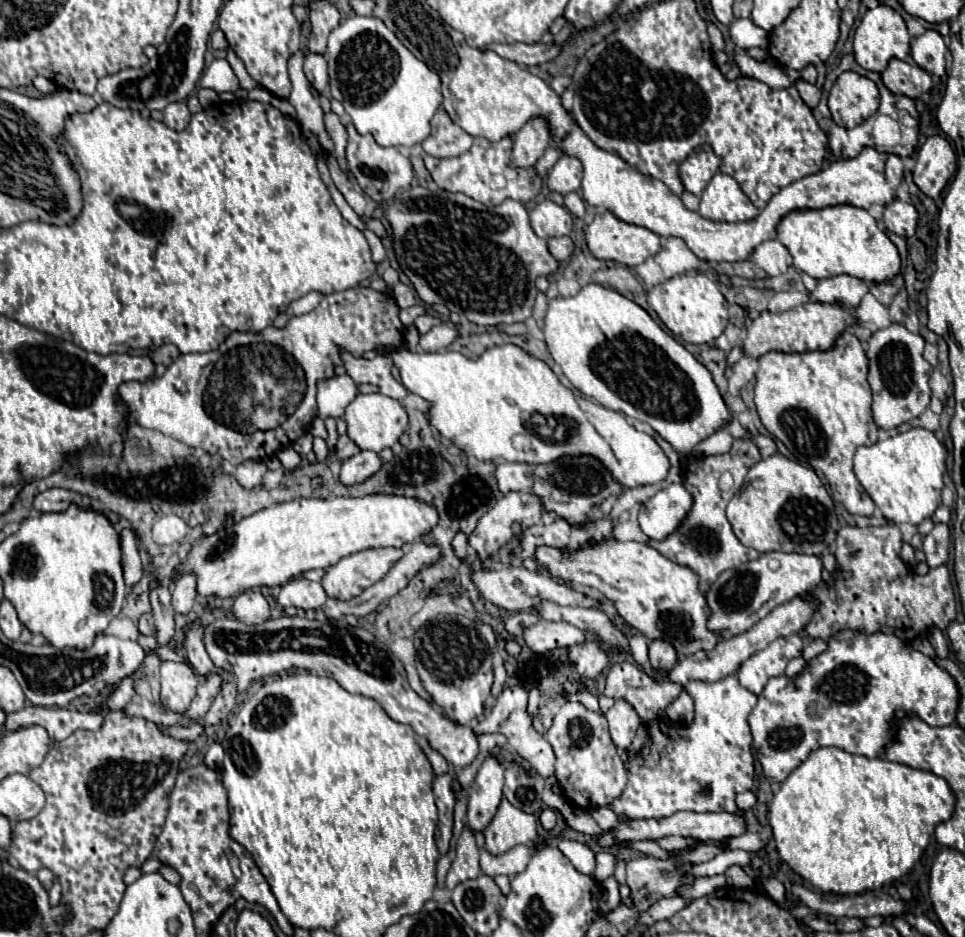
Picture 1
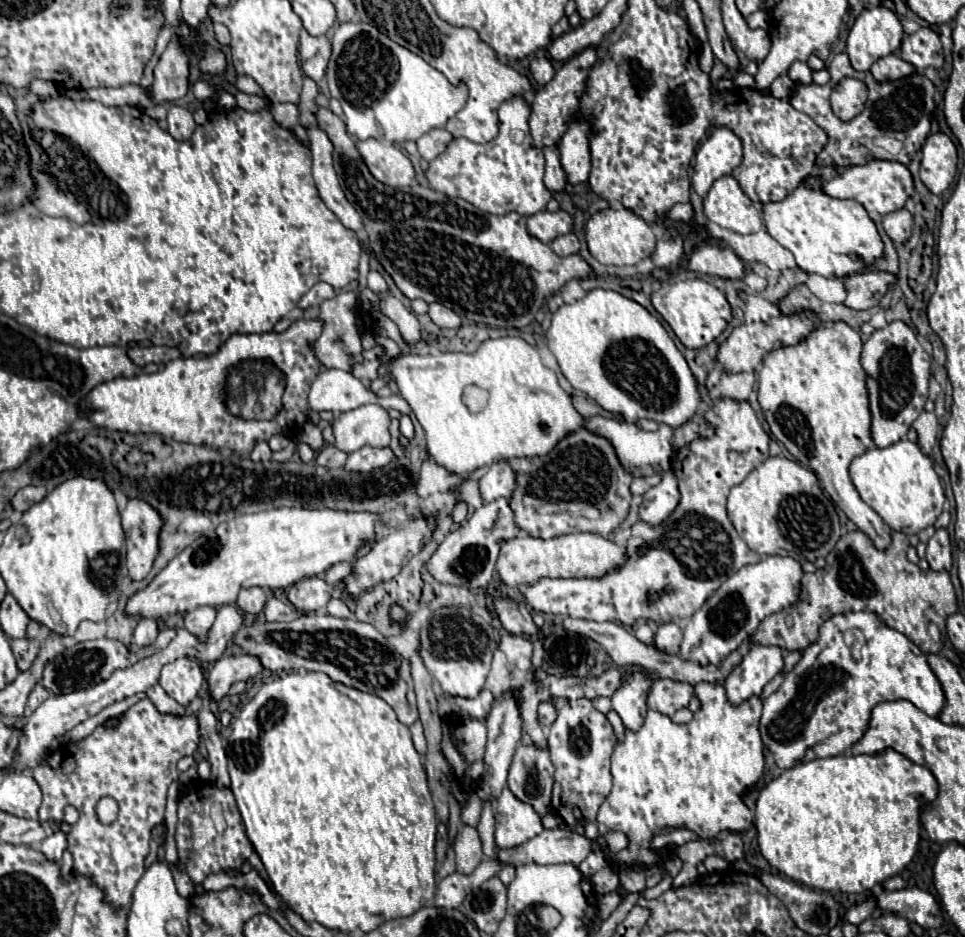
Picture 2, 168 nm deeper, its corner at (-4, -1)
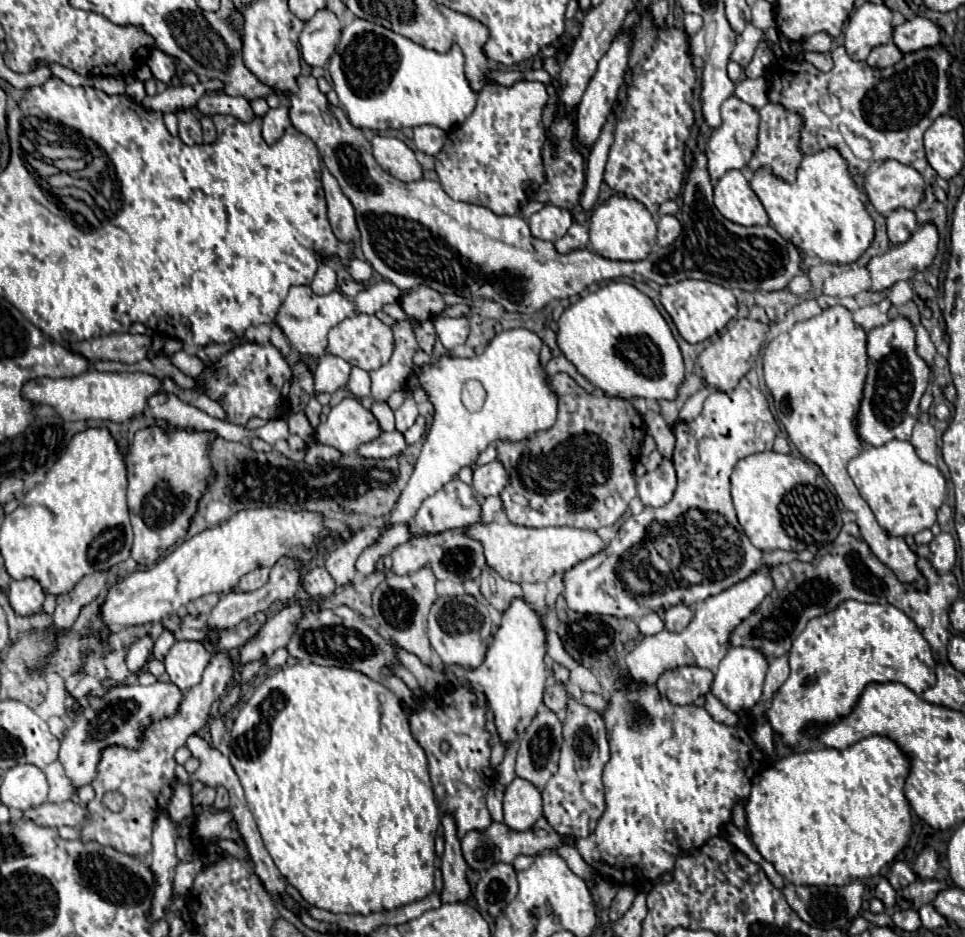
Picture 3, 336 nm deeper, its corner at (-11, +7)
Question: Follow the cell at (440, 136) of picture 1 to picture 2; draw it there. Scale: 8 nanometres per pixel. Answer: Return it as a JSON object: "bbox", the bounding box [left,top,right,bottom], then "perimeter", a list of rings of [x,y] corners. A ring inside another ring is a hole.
{"bbox":[416,128,452,162],"perimeter":[[[436,128],[436,130],[430,130],[424,136],[420,136],[416,140],[416,146],[418,146],[420,156],[430,162],[430,160],[434,160],[434,156],[438,156],[446,150],[446,144],[450,144],[450,140],[452,140],[452,136],[448,130]]]}

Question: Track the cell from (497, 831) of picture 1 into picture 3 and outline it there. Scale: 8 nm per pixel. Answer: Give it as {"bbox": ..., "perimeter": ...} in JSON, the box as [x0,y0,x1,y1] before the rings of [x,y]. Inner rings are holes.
{"bbox":[503,778,541,832],"perimeter":[[[515,778],[507,788],[505,788],[505,800],[503,800],[503,810],[505,810],[505,820],[503,824],[523,832],[531,830],[535,822],[541,818],[541,794],[539,790],[529,784],[523,778]]]}

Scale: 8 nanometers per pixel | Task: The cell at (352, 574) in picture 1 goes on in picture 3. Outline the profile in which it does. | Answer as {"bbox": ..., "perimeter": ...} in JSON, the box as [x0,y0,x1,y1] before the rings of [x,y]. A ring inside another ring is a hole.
{"bbox":[409,480,481,538],"perimeter":[[[451,480],[439,492],[423,500],[415,518],[409,522],[411,538],[441,534],[451,528],[463,528],[479,520],[481,504],[473,498],[471,488],[461,480]]]}

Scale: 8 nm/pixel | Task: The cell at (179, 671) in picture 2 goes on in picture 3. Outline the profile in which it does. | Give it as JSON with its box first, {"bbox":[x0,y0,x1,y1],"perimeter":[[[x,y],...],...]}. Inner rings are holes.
{"bbox":[165,642,211,690],"perimeter":[[[175,642],[165,656],[165,668],[171,684],[181,690],[197,686],[209,660],[211,652],[201,642]]]}

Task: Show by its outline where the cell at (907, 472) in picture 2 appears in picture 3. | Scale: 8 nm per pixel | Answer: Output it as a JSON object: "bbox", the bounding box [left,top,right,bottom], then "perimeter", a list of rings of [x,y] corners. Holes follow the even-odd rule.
{"bbox":[849,440,945,536],"perimeter":[[[891,440],[885,446],[869,446],[849,462],[849,476],[863,500],[871,506],[877,522],[893,536],[917,534],[931,528],[937,510],[945,500],[945,478],[937,466],[923,462],[913,444],[907,440]]]}

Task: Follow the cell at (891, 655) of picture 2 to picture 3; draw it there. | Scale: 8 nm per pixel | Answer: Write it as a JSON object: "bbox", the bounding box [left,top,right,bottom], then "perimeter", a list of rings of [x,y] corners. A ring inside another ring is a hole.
{"bbox":[767,602,935,750],"perimeter":[[[841,602],[833,612],[809,620],[789,650],[791,674],[775,692],[767,718],[791,750],[803,740],[817,740],[821,724],[847,716],[869,684],[901,682],[921,696],[935,684],[935,658],[919,628],[891,604]]]}

